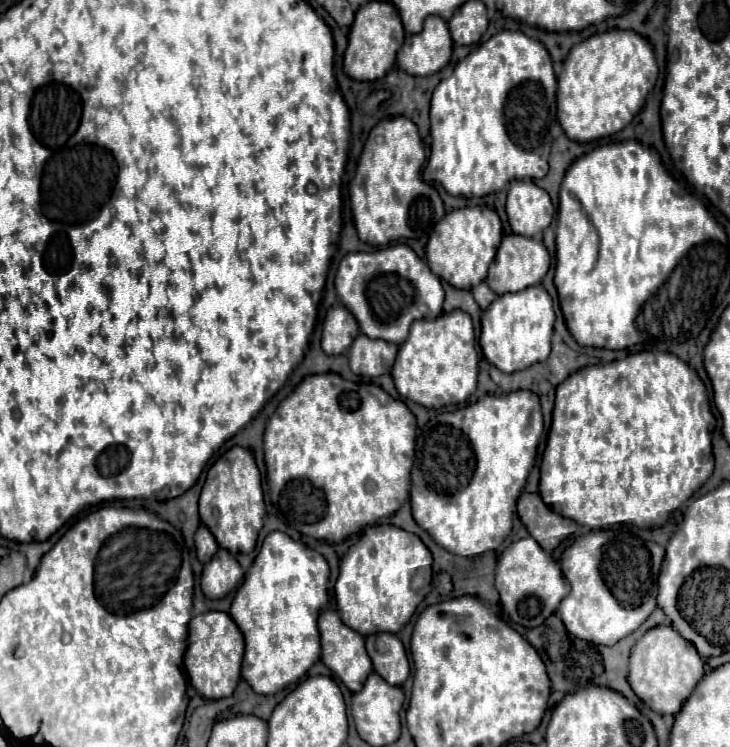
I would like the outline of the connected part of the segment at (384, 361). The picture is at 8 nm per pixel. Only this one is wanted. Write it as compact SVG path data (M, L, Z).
M361 333L349 347L349 367L363 377L379 377L391 371L397 349L399 347L391 341L369 339Z

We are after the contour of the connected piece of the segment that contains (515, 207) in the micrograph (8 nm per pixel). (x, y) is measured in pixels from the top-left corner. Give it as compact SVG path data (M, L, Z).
M517 179L511 181L509 185L509 193L507 193L507 215L509 215L509 225L513 229L513 233L523 235L523 237L537 237L541 235L541 231L545 227L549 227L549 223L553 221L553 203L551 197L545 189L537 187L531 179Z

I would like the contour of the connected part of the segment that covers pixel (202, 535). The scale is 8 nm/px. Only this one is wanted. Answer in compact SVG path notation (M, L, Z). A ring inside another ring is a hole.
M201 525L197 529L197 533L195 533L195 545L197 545L197 557L199 557L201 563L209 563L211 557L213 557L213 553L217 553L217 549L219 549L215 537L211 535L211 531L205 525Z

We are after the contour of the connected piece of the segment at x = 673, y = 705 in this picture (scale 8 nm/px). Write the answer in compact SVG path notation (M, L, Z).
M655 625L651 627L631 649L629 663L629 685L643 699L647 707L665 715L679 713L683 701L691 695L697 681L705 673L705 659L697 653L695 645L681 637L677 629L671 625Z

